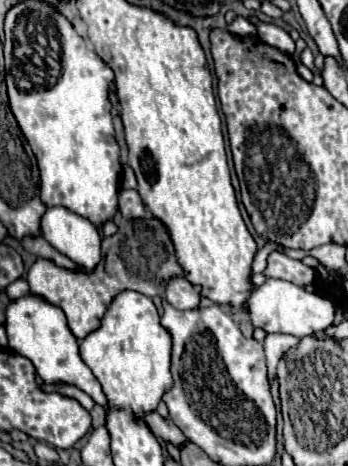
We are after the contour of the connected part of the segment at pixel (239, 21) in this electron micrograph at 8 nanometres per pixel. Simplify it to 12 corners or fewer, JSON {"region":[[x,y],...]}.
{"region":[[236,16],[228,30],[232,34],[256,34],[256,28],[244,18]]}

